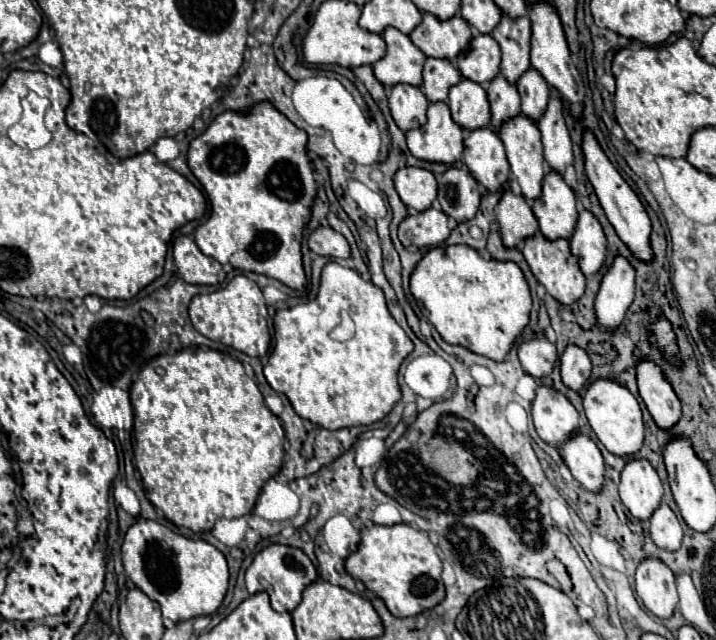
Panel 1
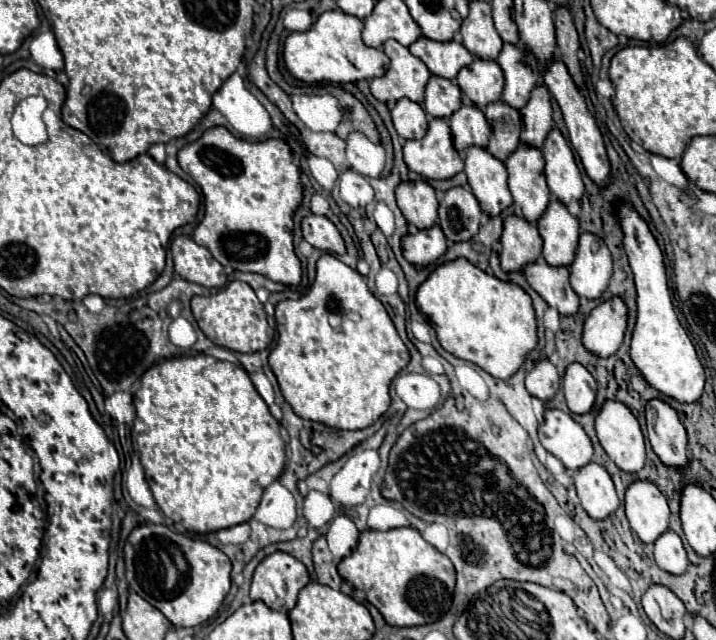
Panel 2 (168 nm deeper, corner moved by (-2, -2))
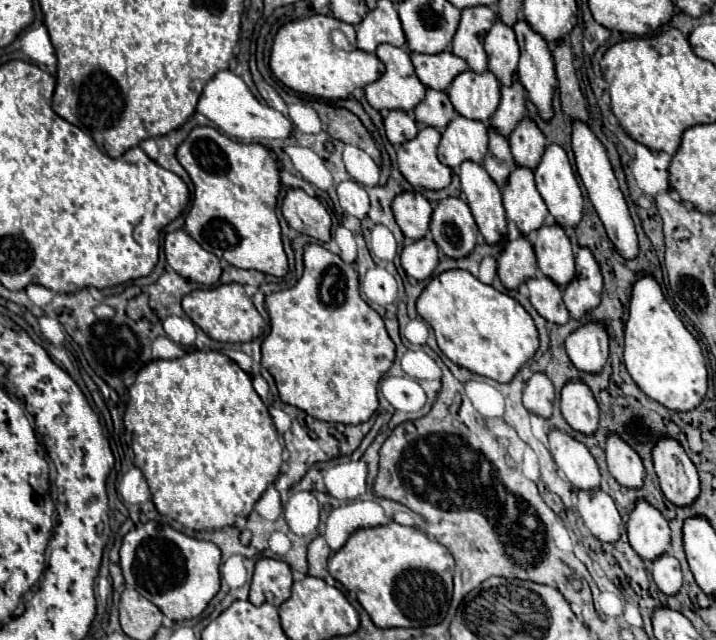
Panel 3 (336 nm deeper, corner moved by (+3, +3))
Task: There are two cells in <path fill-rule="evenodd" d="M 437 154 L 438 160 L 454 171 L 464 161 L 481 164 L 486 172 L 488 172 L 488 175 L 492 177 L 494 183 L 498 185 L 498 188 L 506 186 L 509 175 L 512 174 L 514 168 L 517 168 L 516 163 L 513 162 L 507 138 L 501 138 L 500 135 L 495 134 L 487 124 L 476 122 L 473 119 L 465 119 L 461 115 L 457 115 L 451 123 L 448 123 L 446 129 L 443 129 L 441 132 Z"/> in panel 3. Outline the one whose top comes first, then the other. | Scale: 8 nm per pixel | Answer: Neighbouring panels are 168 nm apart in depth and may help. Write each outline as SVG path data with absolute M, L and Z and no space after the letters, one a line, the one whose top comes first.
M457 115L441 132L438 160L454 171L464 161L482 164L488 151L489 130L485 123Z
M493 130L488 131L489 146L482 167L492 177L498 188L503 188L508 182L508 177L517 168L507 138L501 138Z

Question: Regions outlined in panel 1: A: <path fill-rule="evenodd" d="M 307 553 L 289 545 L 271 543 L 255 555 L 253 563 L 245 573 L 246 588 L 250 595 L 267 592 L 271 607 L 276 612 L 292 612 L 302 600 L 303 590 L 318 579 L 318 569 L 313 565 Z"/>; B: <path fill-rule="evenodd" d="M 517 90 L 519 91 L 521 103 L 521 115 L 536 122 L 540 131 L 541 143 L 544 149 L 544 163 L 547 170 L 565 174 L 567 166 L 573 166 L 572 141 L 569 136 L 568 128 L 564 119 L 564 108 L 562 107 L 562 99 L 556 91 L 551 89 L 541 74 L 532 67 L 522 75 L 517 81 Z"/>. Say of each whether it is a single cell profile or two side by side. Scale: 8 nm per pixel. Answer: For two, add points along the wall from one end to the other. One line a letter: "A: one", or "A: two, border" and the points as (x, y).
A: one
B: two, border (553, 90), (543, 113), (536, 122)

